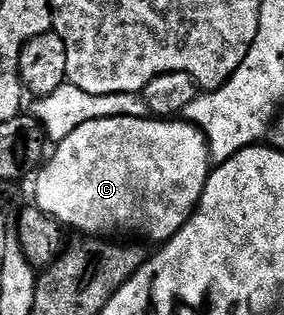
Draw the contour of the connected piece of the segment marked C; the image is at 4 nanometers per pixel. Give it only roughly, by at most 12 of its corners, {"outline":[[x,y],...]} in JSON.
{"outline":[[178,117],[65,132],[36,206],[169,243],[212,170]]}

